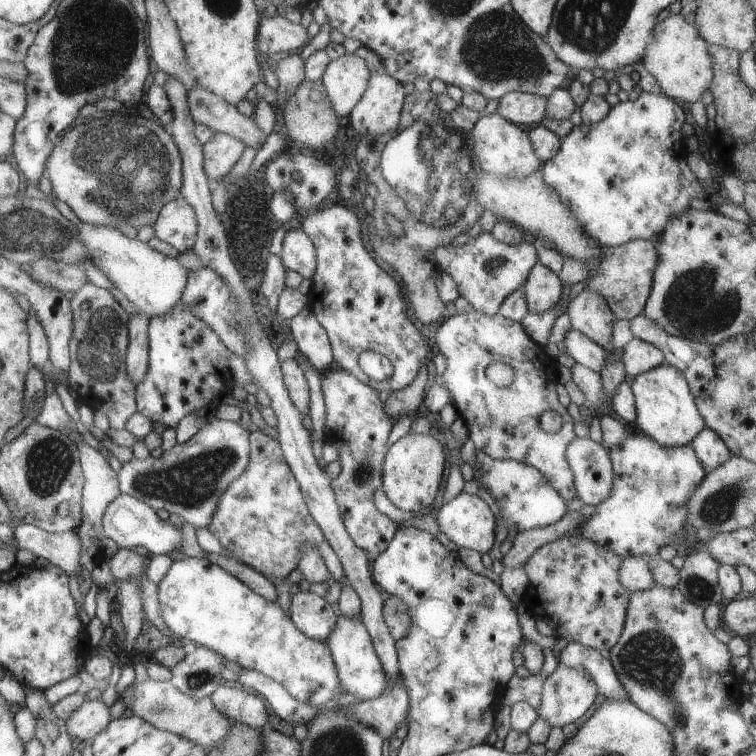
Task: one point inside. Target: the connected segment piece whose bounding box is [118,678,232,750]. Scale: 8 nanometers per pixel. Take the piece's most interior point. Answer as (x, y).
(160, 703)

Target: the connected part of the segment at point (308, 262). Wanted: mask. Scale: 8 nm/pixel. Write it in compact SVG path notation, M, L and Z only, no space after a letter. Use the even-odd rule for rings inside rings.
M301 229L286 232L283 249L279 257L287 270L298 272L303 278L311 279L315 273L316 254L314 243Z

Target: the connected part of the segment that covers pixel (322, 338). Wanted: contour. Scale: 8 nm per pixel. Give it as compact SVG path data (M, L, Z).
M308 306L291 318L288 326L299 351L312 363L315 370L322 374L333 362L333 350L324 327Z

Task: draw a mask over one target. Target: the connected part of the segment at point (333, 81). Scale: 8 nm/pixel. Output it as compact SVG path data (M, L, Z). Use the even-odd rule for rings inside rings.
M356 53L331 59L321 78L338 116L348 116L367 89L371 72Z

